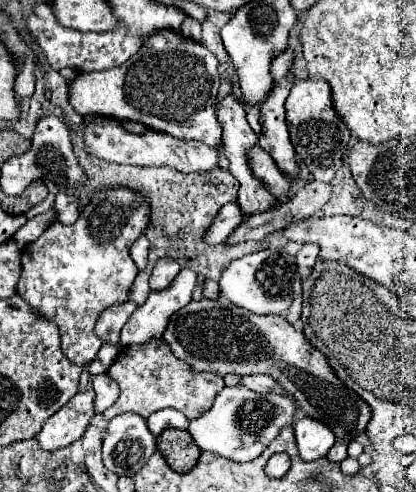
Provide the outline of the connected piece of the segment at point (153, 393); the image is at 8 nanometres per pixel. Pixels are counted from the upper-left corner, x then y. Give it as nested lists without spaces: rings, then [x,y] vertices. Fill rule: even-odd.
[[[164,339],[150,341],[146,345],[128,345],[122,347],[114,365],[108,369],[108,375],[120,385],[118,401],[104,411],[104,419],[112,419],[118,413],[138,413],[144,419],[164,407],[172,407],[184,413],[188,419],[202,415],[214,403],[214,395],[222,391],[224,381],[214,373],[198,373],[186,361],[180,361],[170,351],[170,345]]]

